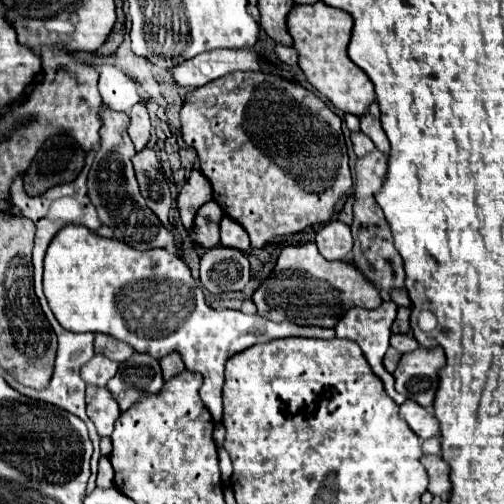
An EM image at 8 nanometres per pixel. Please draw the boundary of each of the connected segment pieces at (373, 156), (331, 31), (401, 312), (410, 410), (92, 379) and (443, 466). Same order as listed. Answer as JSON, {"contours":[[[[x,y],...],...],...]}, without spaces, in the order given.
{"contours":[[[[377,149],[357,161],[357,175],[355,175],[357,183],[355,183],[355,203],[353,203],[355,219],[351,225],[355,247],[353,247],[351,257],[371,283],[375,283],[379,289],[391,293],[395,289],[405,289],[405,271],[403,271],[403,259],[401,259],[399,251],[393,247],[391,229],[385,221],[383,209],[375,201],[375,193],[383,187],[383,183],[387,179],[387,161],[389,161],[387,155],[383,155]]],[[[317,1],[313,5],[295,5],[287,17],[287,29],[295,41],[293,47],[299,53],[299,67],[303,69],[307,81],[343,113],[353,113],[357,117],[365,115],[367,107],[375,101],[375,91],[367,73],[347,55],[353,17],[341,9],[325,5],[323,1]]],[[[399,307],[399,309],[397,309],[397,317],[395,317],[395,323],[393,323],[391,331],[393,331],[393,333],[411,333],[409,315],[411,315],[411,311],[409,311],[409,309]]],[[[409,399],[401,405],[399,415],[409,423],[409,427],[413,429],[413,433],[419,439],[431,439],[435,435],[439,435],[439,421],[437,417],[427,411],[425,407],[419,407],[419,403],[411,403]]],[[[93,357],[83,369],[81,369],[81,379],[87,385],[99,385],[105,387],[107,381],[117,373],[117,365],[107,359],[107,357]]],[[[423,455],[421,463],[429,475],[429,491],[433,495],[443,495],[451,491],[449,481],[449,465],[439,455]]]]}

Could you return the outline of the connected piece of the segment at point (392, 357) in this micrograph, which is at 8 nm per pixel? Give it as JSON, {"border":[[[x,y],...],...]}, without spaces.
{"border":[[[389,347],[389,349],[387,349],[383,363],[385,363],[385,369],[387,369],[389,373],[393,373],[393,371],[395,371],[395,367],[397,367],[397,363],[399,363],[399,357],[401,357],[401,353],[399,353],[397,349],[393,349],[393,347]]]}

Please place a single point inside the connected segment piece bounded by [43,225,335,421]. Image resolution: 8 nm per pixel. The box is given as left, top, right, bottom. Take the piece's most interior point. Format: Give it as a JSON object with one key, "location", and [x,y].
{"location":[148,299]}

